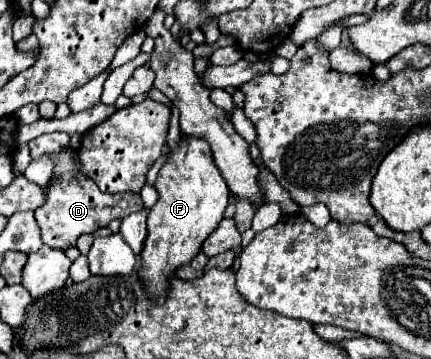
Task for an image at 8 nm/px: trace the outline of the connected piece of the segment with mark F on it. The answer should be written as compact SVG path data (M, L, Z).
M182 135L178 149L170 149L166 163L158 171L156 181L158 201L148 215L148 237L140 255L142 265L138 275L146 281L150 297L162 301L166 281L174 269L188 263L202 247L202 241L216 229L230 201L230 189L214 165L210 145L194 135Z

